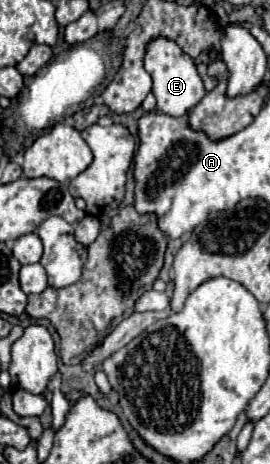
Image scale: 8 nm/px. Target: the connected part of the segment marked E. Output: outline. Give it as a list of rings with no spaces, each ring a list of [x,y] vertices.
[[[158,36],[156,40],[148,42],[146,54],[144,54],[144,68],[146,72],[152,76],[152,92],[158,100],[158,110],[170,116],[184,116],[186,112],[190,112],[206,94],[202,78],[196,72],[196,64],[194,60],[174,42],[168,40],[164,36]]]

